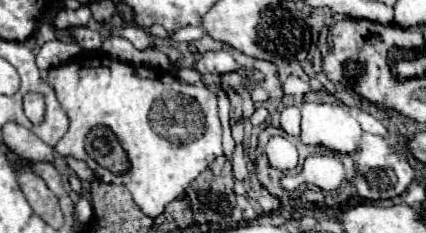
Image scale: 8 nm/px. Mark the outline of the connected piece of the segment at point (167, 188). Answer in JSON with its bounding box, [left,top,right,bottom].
[46,53,222,217]

